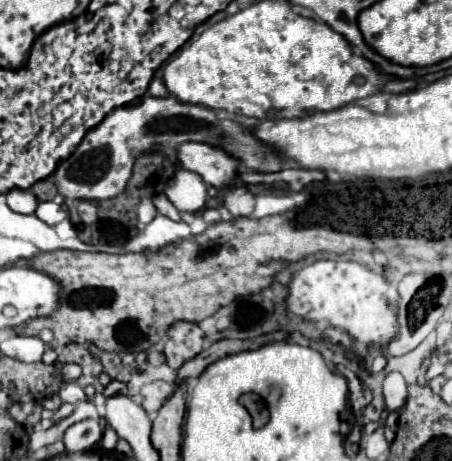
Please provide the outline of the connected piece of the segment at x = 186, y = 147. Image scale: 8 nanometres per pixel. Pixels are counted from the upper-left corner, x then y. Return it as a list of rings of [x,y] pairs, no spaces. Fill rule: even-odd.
[[[184,143],[178,149],[178,157],[184,169],[198,173],[204,183],[216,189],[232,185],[238,177],[238,159],[230,159],[226,151],[218,151],[208,143]]]

